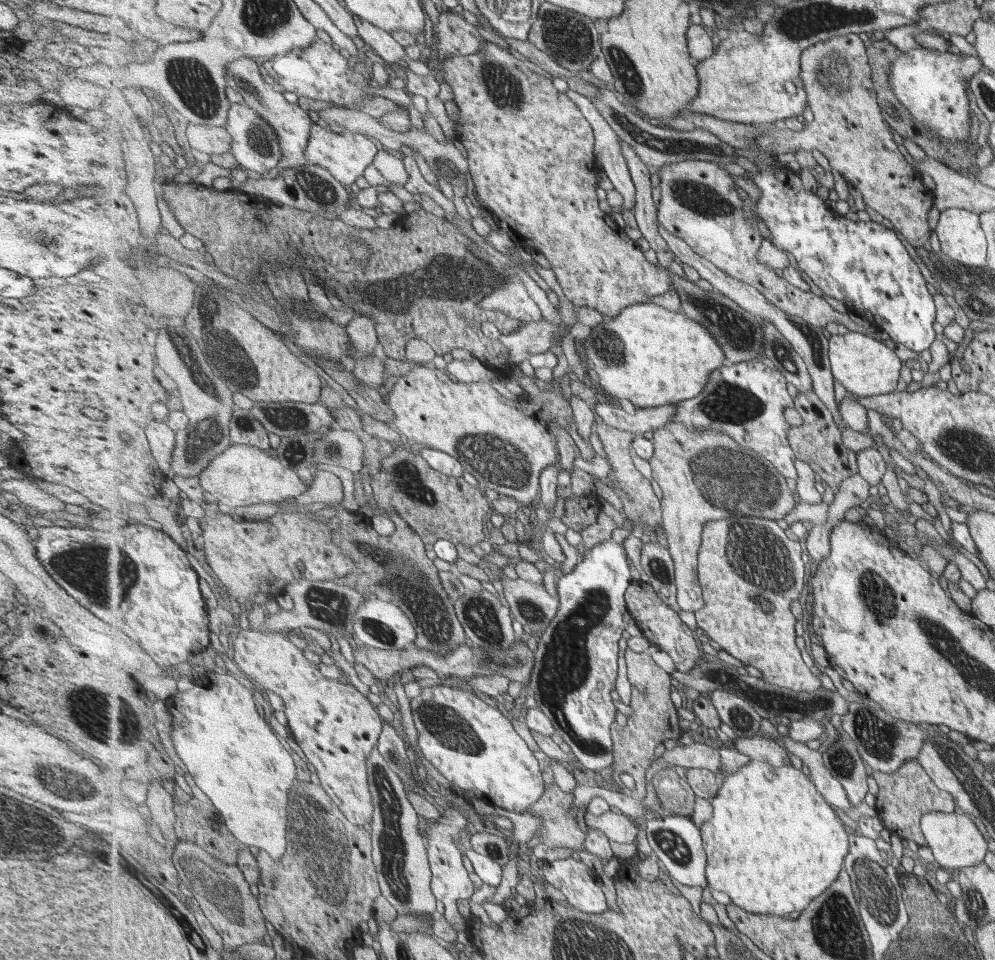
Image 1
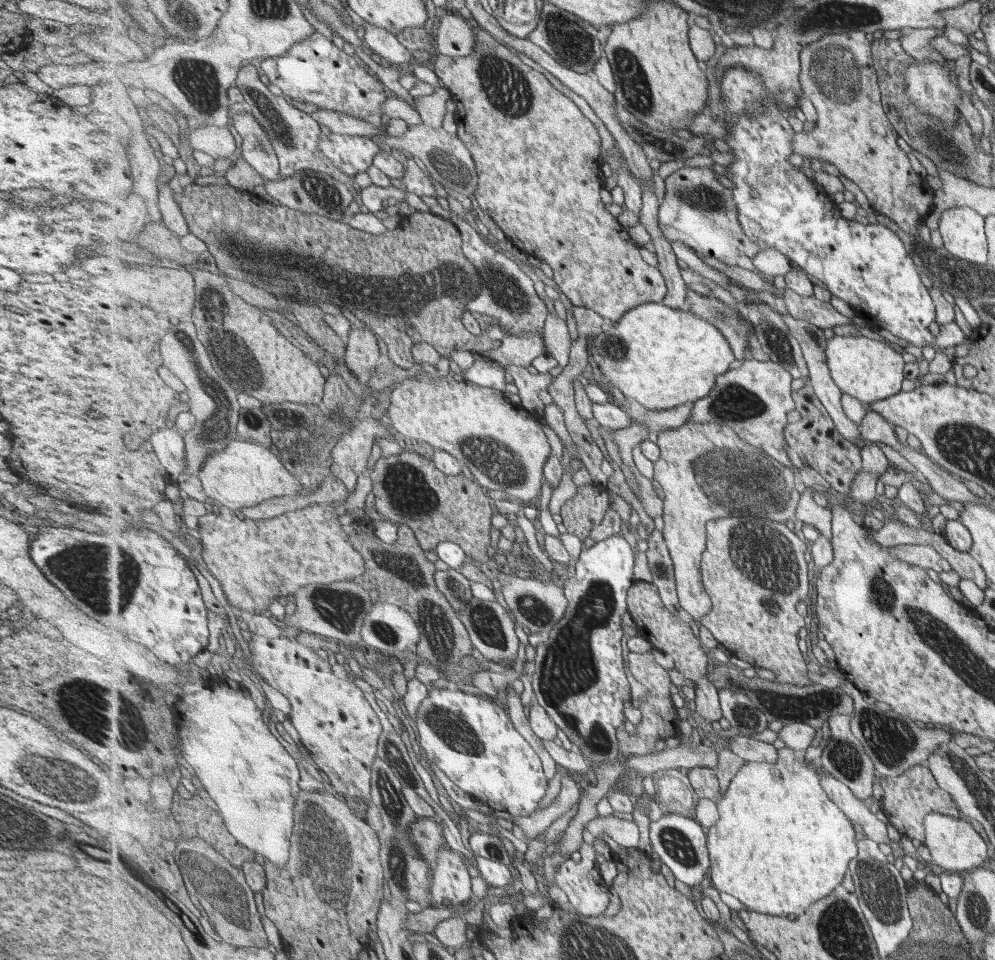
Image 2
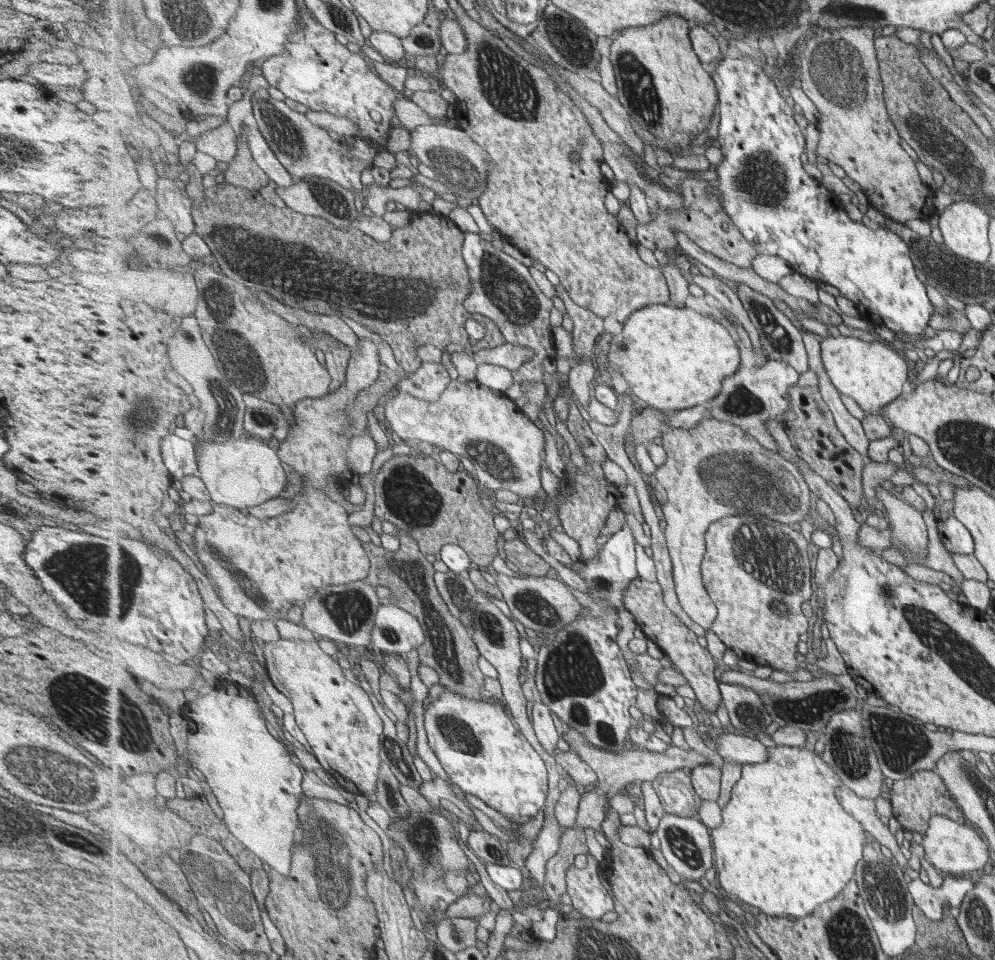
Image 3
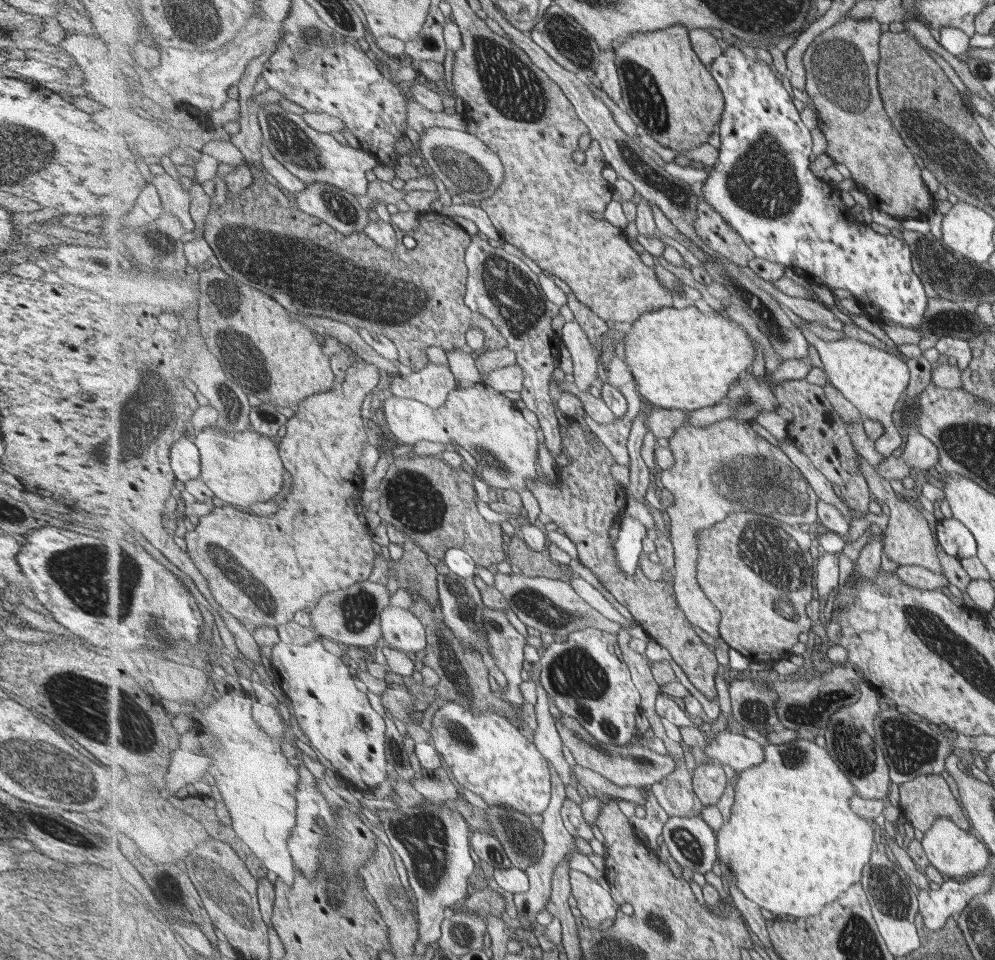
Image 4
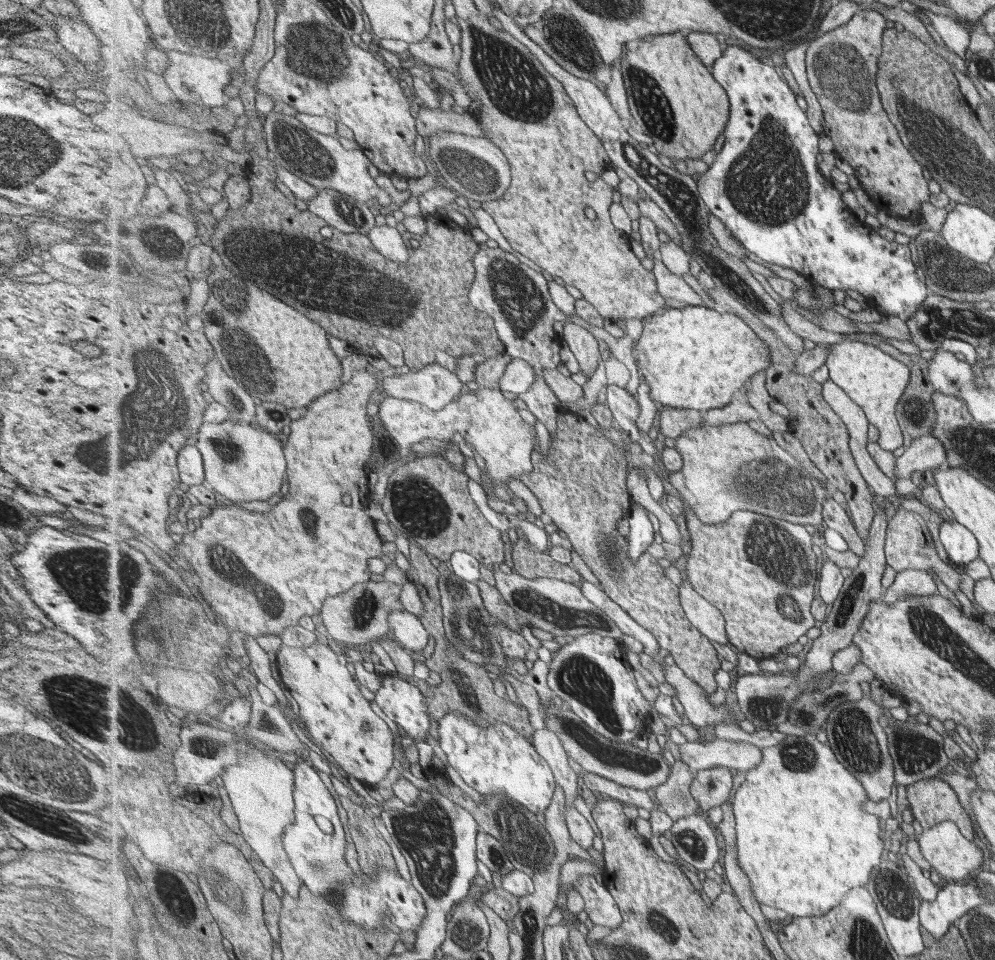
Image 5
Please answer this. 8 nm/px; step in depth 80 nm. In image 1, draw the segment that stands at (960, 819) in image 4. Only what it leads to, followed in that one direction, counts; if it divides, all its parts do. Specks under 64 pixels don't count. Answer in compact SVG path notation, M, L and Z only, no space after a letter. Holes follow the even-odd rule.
M908 760L899 770L891 773L874 771L873 777L879 785L878 817L889 830L888 836L897 840L907 839L921 844L921 847L929 847L921 826L923 816L934 811L953 813L958 809L952 793L939 788L918 760Z

